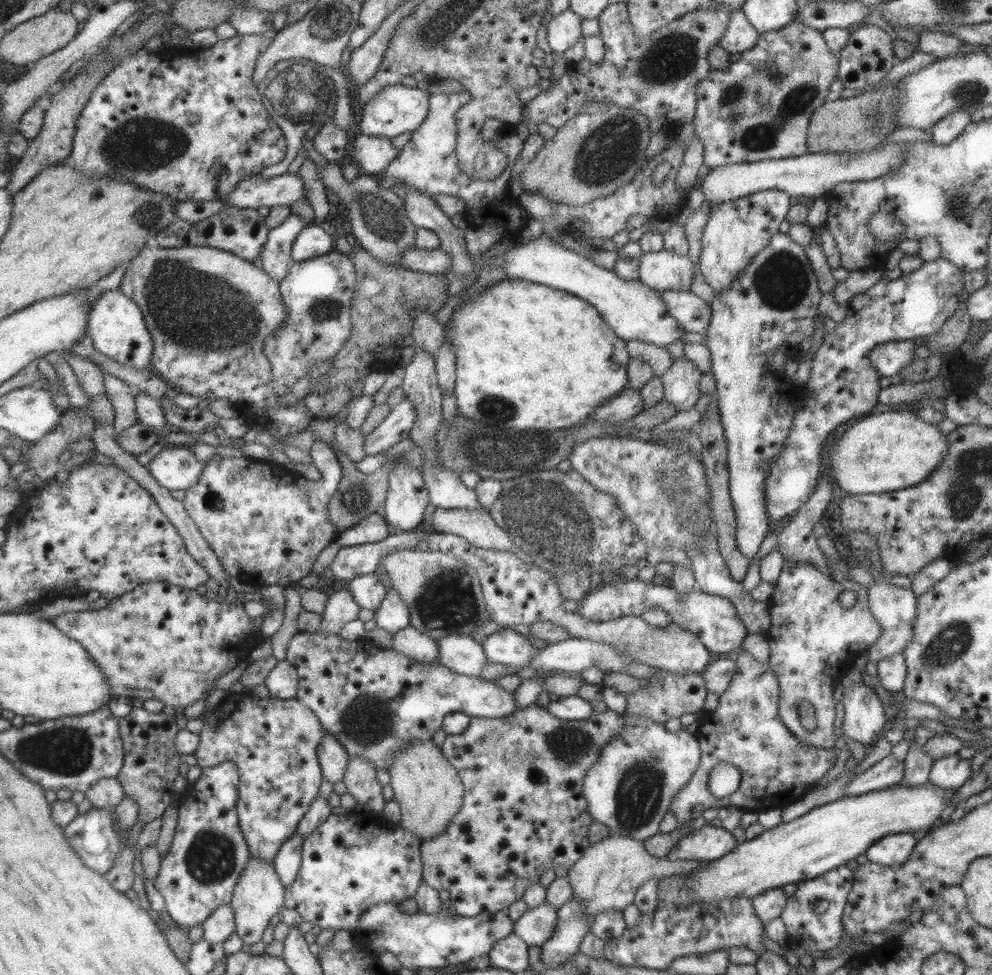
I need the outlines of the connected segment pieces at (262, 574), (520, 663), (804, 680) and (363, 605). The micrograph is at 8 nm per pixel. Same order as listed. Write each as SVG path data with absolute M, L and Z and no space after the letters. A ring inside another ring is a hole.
M333 450L327 452L327 468L321 474L319 480L306 480L299 473L287 469L283 465L273 463L271 461L257 461L254 458L241 456L241 457L218 457L215 456L209 459L199 475L198 481L186 488L185 496L183 496L182 504L183 509L187 511L187 516L191 518L195 527L199 530L199 534L215 553L215 557L219 560L220 566L227 576L239 580L240 583L251 585L253 587L279 585L282 587L297 583L303 577L311 574L313 563L316 561L321 552L326 546L335 542L337 538L337 529L331 525L329 517L327 517L327 502L331 500L331 496L335 494L339 479L342 478L342 467L338 463ZM221 500L221 509L215 509L214 501Z
M503 629L499 632L493 632L484 638L481 642L481 647L483 647L483 652L485 653L485 658L492 663L499 663L504 665L511 665L512 667L523 668L527 666L528 673L528 660L541 651L544 643L540 641L535 641L534 639L526 638L523 636L522 632L514 632L512 629Z
M787 559L774 583L768 607L771 626L764 638L770 651L767 663L780 688L779 718L803 744L829 750L835 740L835 684L853 667L858 655L867 651L881 635L881 626L873 618L868 605L866 588L850 579L839 584L810 563ZM843 590L853 590L857 594L850 608L839 605L837 601L837 595ZM799 701L807 701L814 708L815 728L805 730L799 722L796 711Z
M376 572L355 576L346 582L345 588L360 609L370 611L374 611L386 595L385 584Z

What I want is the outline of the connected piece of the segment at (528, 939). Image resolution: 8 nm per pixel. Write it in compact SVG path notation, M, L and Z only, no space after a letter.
M543 903L527 909L512 926L512 933L527 946L539 946L551 936L556 921L556 909Z

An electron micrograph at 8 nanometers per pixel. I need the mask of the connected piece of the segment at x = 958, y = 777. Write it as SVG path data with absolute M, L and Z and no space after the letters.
M956 754L934 760L928 776L934 788L943 790L959 788L971 777L970 761L961 759Z

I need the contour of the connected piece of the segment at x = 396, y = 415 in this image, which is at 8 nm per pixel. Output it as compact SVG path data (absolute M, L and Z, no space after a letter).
M405 397L389 411L379 425L364 436L363 450L367 455L383 454L389 446L408 438L414 418L414 406Z

